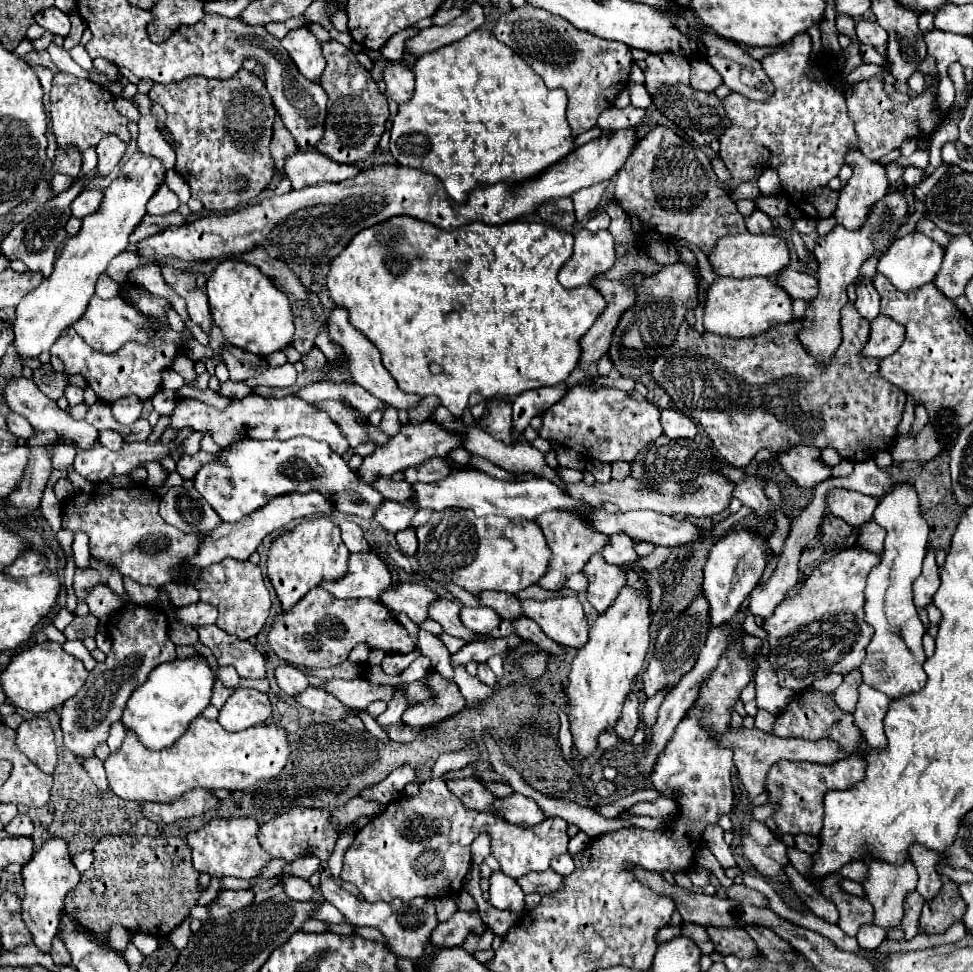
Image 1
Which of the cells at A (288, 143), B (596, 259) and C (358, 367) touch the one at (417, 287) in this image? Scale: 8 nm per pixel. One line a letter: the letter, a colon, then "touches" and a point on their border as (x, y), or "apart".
A: apart
B: touches (564, 263)
C: touches (378, 350)

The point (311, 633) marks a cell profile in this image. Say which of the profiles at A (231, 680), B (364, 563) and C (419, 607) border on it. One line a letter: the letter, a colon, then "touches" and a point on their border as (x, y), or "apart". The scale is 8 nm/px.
A: apart
B: touches (346, 598)
C: touches (386, 608)

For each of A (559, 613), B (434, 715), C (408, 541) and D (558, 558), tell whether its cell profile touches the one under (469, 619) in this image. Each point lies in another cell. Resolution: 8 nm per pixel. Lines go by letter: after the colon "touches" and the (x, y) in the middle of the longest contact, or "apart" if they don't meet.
A: apart
B: apart
C: apart
D: apart

